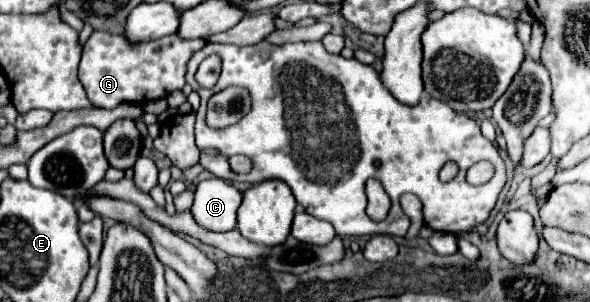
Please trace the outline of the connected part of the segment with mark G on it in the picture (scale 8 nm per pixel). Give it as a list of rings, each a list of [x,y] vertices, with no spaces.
[[[92,32],[84,44],[80,60],[80,82],[88,98],[102,108],[116,108],[124,102],[144,104],[148,100],[166,98],[186,84],[186,64],[194,52],[204,46],[204,40],[186,40],[170,34],[150,42],[130,42],[124,36],[110,32]]]

